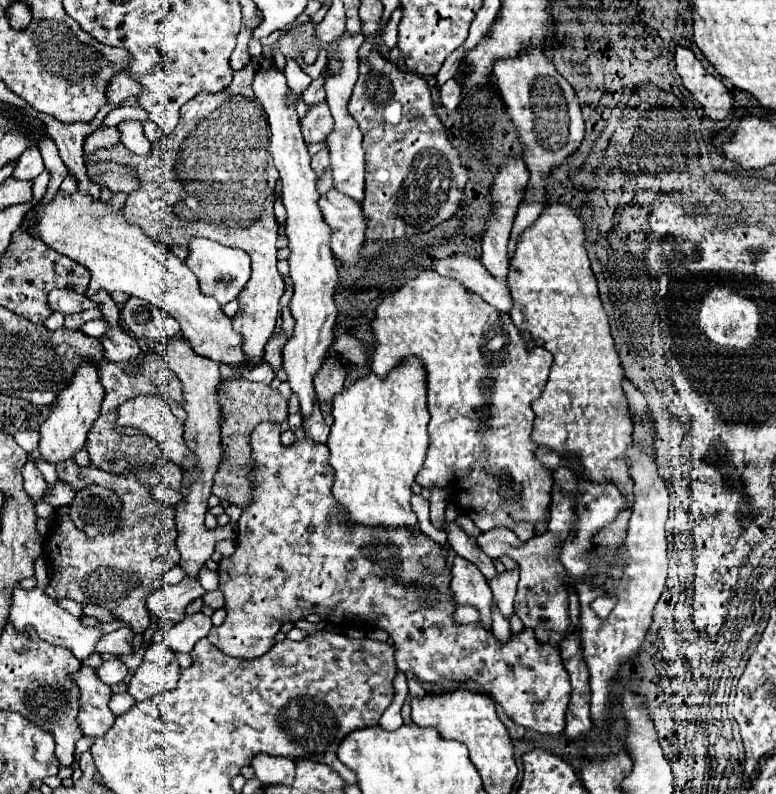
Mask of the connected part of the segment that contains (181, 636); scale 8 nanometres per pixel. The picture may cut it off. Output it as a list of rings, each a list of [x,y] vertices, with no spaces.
[[[203,612],[187,614],[181,622],[177,622],[169,632],[167,632],[167,644],[175,652],[191,652],[195,642],[199,638],[205,638],[209,628],[211,628],[211,618],[205,616]]]

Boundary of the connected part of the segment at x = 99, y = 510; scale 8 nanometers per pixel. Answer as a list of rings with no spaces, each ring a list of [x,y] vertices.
[[[87,486],[79,490],[69,504],[73,524],[95,538],[97,534],[113,534],[121,524],[121,498],[101,486]]]

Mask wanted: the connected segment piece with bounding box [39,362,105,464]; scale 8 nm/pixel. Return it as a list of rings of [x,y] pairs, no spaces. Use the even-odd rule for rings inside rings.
[[[83,364],[79,366],[79,370],[75,372],[71,384],[57,396],[57,402],[53,404],[51,414],[47,416],[47,420],[41,426],[41,444],[39,444],[39,452],[41,458],[57,464],[63,460],[75,460],[75,454],[83,448],[87,448],[87,436],[89,430],[93,426],[93,422],[97,420],[97,414],[101,412],[101,402],[103,402],[103,386],[99,380],[99,372],[95,366],[91,364]]]

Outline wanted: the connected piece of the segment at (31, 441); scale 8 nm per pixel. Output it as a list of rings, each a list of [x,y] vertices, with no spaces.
[[[17,432],[17,434],[15,434],[15,442],[17,442],[27,454],[31,454],[31,452],[37,448],[37,444],[39,444],[39,432]]]

